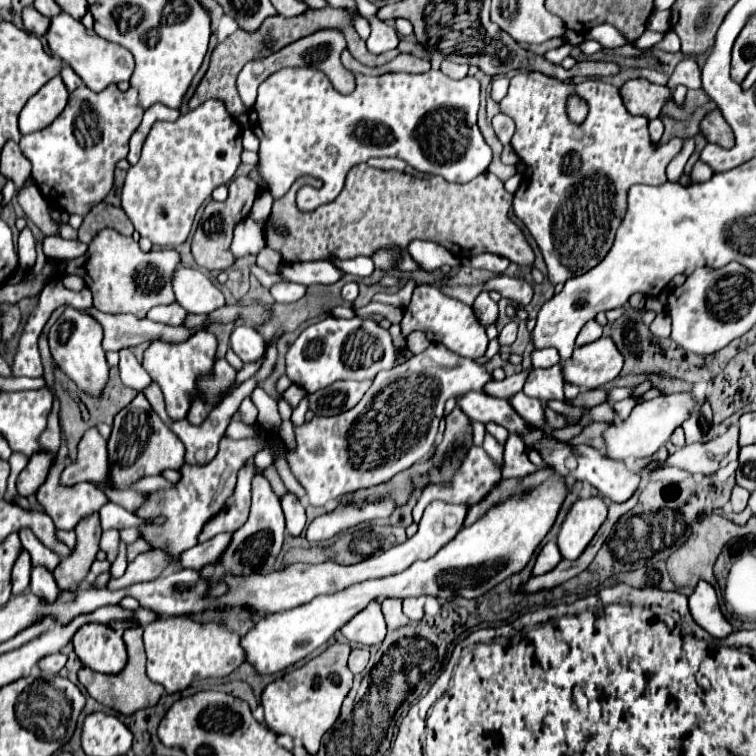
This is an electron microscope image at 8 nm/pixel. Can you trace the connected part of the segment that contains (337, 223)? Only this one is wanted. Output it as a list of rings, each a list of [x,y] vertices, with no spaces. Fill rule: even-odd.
[[[361,163],[361,165],[355,165],[347,173],[345,187],[337,195],[335,201],[325,203],[325,205],[321,205],[309,213],[301,213],[295,205],[295,193],[301,185],[313,185],[319,189],[321,181],[315,177],[303,175],[291,185],[291,189],[279,201],[273,203],[273,217],[271,219],[279,225],[289,227],[289,235],[275,235],[271,231],[267,235],[267,245],[273,247],[275,251],[279,251],[285,263],[323,261],[323,259],[329,259],[331,255],[337,255],[339,259],[351,259],[357,255],[371,257],[375,253],[375,249],[379,249],[379,245],[399,245],[403,249],[403,257],[399,261],[399,271],[415,271],[417,265],[413,263],[413,259],[409,257],[409,253],[405,249],[407,249],[409,241],[425,239],[425,241],[433,241],[433,243],[443,245],[445,249],[449,249],[459,259],[491,251],[491,253],[507,257],[509,261],[513,261],[517,265],[525,265],[525,267],[533,265],[533,249],[525,241],[521,229],[509,219],[513,195],[507,193],[503,187],[503,181],[497,179],[489,171],[481,173],[479,177],[471,179],[465,185],[459,185],[459,183],[447,183],[441,177],[419,179],[419,177],[411,177],[407,173],[381,171],[381,169],[373,169],[365,163]]]

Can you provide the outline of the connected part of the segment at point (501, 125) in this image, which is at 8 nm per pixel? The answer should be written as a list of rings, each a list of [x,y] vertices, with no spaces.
[[[499,113],[499,115],[495,115],[495,117],[493,117],[493,129],[495,129],[497,137],[501,139],[501,143],[503,143],[503,145],[507,145],[507,143],[511,141],[511,137],[513,137],[515,123],[513,123],[513,119],[511,119],[509,115]]]

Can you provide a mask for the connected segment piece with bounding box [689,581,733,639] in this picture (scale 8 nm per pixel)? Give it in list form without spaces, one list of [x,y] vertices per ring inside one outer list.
[[[699,581],[693,595],[689,597],[689,611],[693,621],[717,639],[723,639],[733,631],[729,621],[719,611],[715,589],[705,581]]]

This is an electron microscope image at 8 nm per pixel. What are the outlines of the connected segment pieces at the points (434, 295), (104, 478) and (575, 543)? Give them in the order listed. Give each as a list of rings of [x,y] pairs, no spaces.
[[[417,285],[415,287],[413,299],[403,313],[401,329],[405,335],[409,331],[423,331],[431,343],[443,343],[451,351],[455,351],[463,357],[469,357],[469,359],[483,357],[487,343],[489,343],[485,329],[481,327],[479,319],[475,317],[473,307],[469,307],[469,305],[465,305],[453,297],[443,295],[437,287],[431,287],[431,285]]]
[[[95,427],[85,431],[81,443],[79,443],[79,455],[75,463],[69,463],[59,483],[65,487],[77,485],[81,481],[93,481],[93,483],[107,483],[109,481],[109,459],[107,459],[107,441],[99,435]]]
[[[587,497],[575,501],[557,537],[561,555],[571,561],[577,559],[585,551],[589,541],[595,537],[605,517],[607,517],[607,505],[601,497]]]

